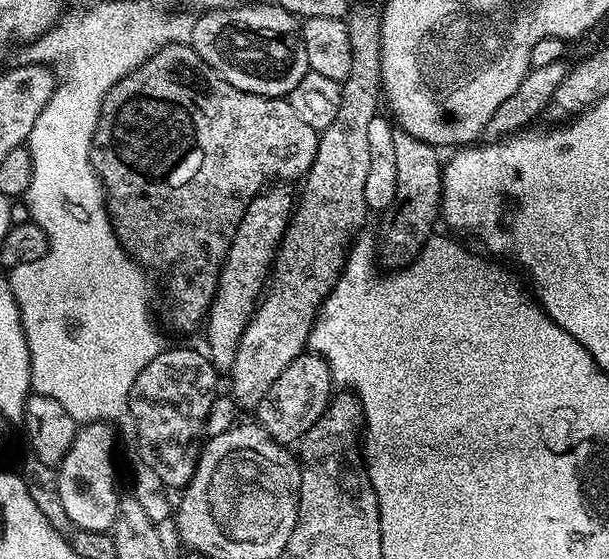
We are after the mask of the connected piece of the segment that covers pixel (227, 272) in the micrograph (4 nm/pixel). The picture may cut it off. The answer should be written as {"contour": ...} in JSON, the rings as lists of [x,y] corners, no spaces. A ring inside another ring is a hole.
{"contour":[[[285,182],[271,184],[250,200],[221,267],[217,291],[205,316],[205,350],[209,361],[219,372],[227,372],[234,363],[242,332],[264,291],[276,251],[289,226],[295,208],[295,190],[289,186],[292,185]]]}

